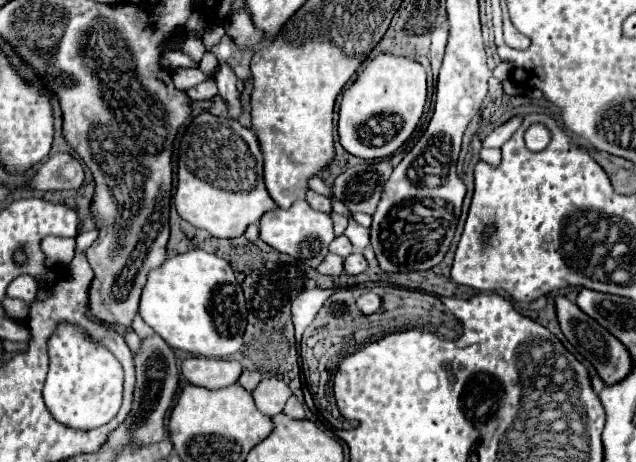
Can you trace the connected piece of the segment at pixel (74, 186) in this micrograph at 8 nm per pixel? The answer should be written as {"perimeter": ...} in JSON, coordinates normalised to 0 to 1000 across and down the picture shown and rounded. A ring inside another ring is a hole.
{"perimeter":[[[104,329],[85,333],[72,355],[66,355],[50,390],[50,403],[63,411],[126,411],[129,398],[132,364]]]}

